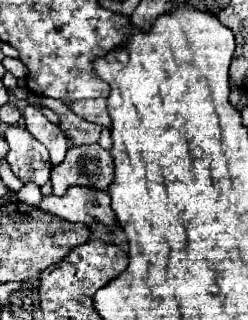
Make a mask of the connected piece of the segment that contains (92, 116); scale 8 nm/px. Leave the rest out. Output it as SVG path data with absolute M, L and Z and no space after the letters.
M94 98L94 100L80 100L76 104L68 104L70 110L78 116L82 116L84 120L88 122L94 122L94 124L100 124L104 128L110 128L112 126L112 120L108 116L108 110L106 110L106 98Z

